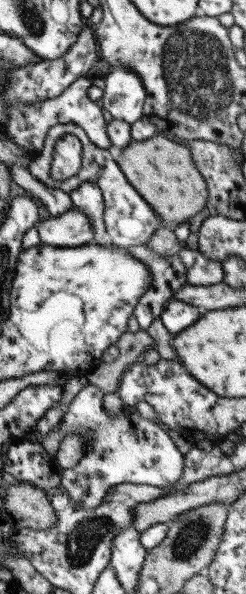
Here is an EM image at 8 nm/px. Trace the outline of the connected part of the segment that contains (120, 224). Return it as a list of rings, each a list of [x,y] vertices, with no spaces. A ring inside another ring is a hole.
[[[57,123],[57,125],[53,125],[53,127],[49,127],[44,141],[45,144],[42,146],[41,151],[28,163],[27,170],[29,170],[29,173],[35,177],[35,179],[41,181],[44,187],[60,190],[67,194],[75,187],[78,187],[81,182],[93,182],[97,184],[104,203],[104,210],[102,211],[103,225],[105,226],[106,233],[110,235],[111,245],[121,249],[145,245],[145,242],[147,242],[147,240],[153,236],[153,232],[157,230],[157,226],[162,225],[161,221],[157,219],[157,215],[153,213],[153,209],[143,201],[143,197],[139,196],[130,187],[129,181],[125,179],[125,176],[111,158],[107,148],[100,148],[93,145],[93,143],[87,139],[84,131],[80,127],[77,127],[75,123],[63,123],[63,125]],[[65,133],[71,133],[71,135],[75,135],[75,137],[79,139],[82,149],[82,163],[75,175],[59,181],[59,179],[53,179],[53,177],[49,175],[49,166],[51,165],[52,158],[51,153],[53,153],[51,143],[56,142],[57,139],[61,138],[61,135],[65,135]]]

